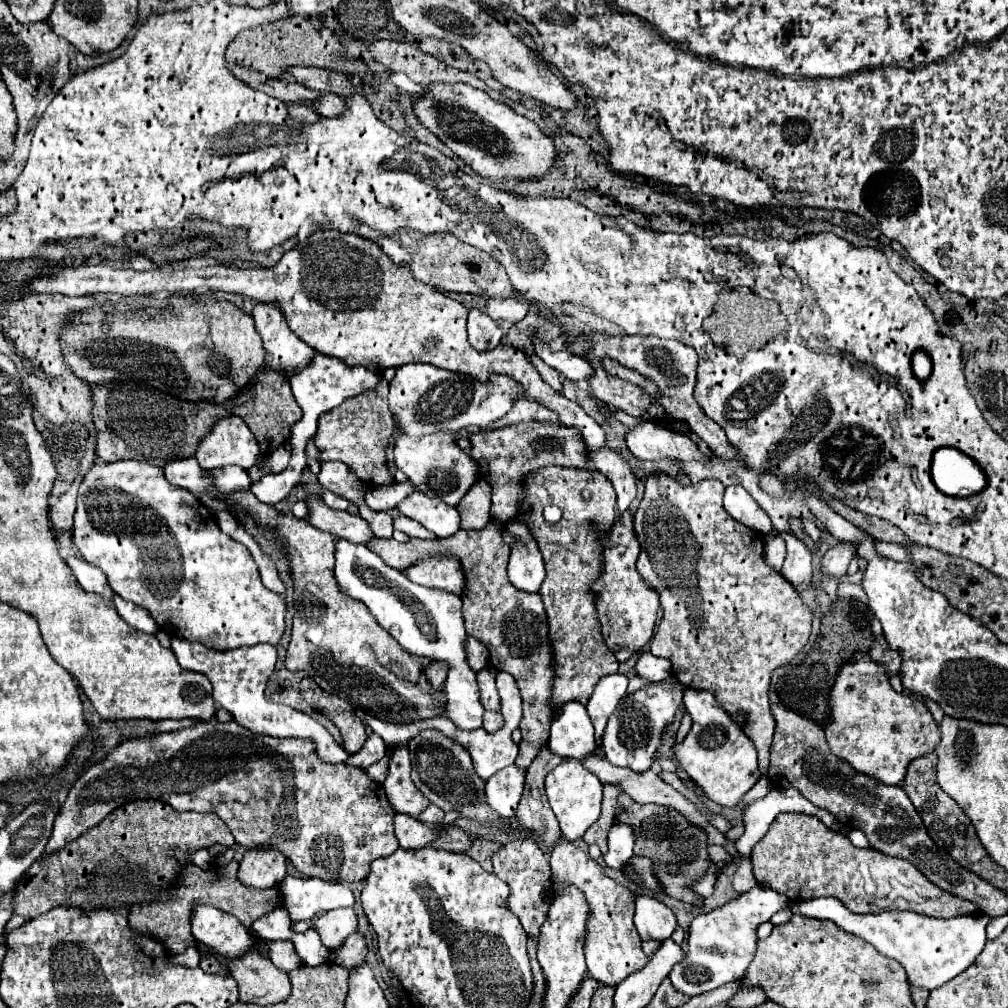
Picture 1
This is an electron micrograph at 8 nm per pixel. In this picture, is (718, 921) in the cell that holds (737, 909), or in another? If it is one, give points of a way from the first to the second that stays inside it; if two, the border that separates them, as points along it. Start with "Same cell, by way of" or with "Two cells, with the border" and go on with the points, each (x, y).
Same cell, by way of (726, 912)

